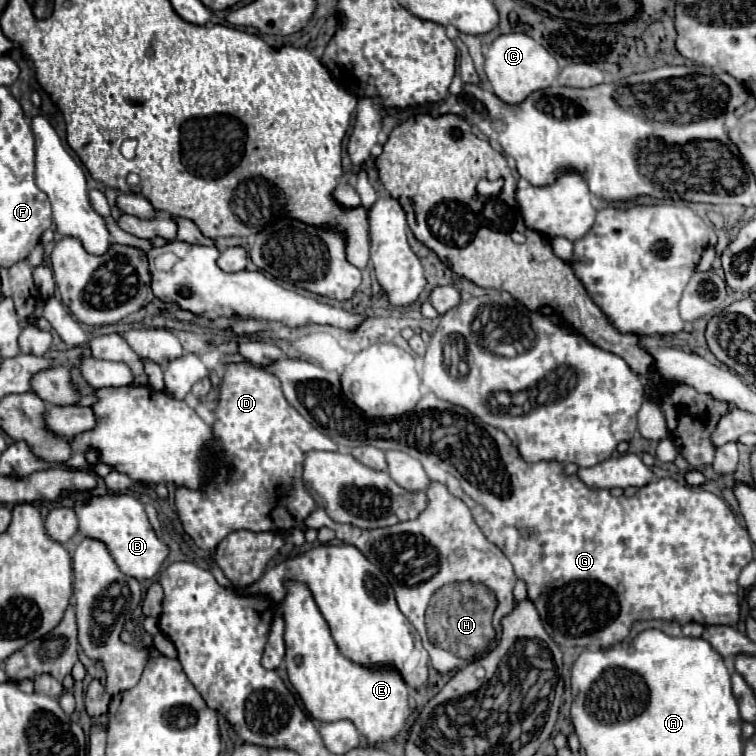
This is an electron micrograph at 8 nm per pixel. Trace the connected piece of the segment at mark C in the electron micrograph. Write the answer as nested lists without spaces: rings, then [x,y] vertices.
[[[510,33],[510,35],[500,35],[492,41],[492,45],[486,53],[484,71],[488,75],[494,95],[498,95],[508,105],[518,105],[530,93],[552,87],[554,81],[558,79],[560,67],[558,67],[556,59],[542,45],[538,45],[532,37],[528,37],[524,33]]]

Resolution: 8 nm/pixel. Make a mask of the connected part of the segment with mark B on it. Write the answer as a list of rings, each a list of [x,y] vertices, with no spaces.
[[[132,495],[92,497],[90,501],[76,505],[76,513],[80,519],[80,533],[104,541],[124,575],[130,575],[138,581],[152,579],[170,555],[170,547],[156,535],[154,527],[150,525],[144,505]]]

